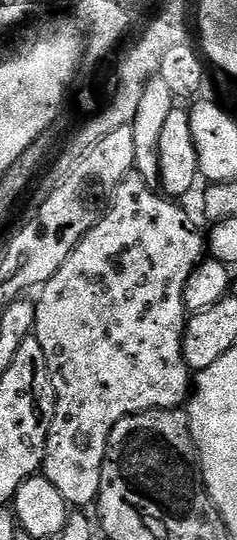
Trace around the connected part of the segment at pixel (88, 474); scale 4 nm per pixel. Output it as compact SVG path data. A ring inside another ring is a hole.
M132 172L128 177L124 177L117 184L117 192L110 200L108 209L101 214L100 221L96 225L92 225L79 239L75 251L71 251L71 255L67 255L67 263L63 263L63 267L59 267L59 271L55 271L55 275L51 275L51 279L46 285L40 286L41 298L36 298L35 301L37 310L35 311L32 336L37 337L39 347L43 347L54 400L53 418L49 424L45 454L41 456L41 469L43 476L52 483L55 491L59 491L59 495L63 495L66 505L70 507L85 507L81 505L92 506L94 504L99 489L101 464L107 447L107 439L115 422L128 414L142 413L148 409L177 409L186 404L191 392L191 370L189 364L185 362L181 346L187 320L184 298L185 283L193 266L206 256L207 241L203 233L197 230L192 215L187 210L180 209L177 206L180 204L176 200L170 199L160 192L157 192L158 194L153 192L157 192L154 186L148 185L138 173Z

